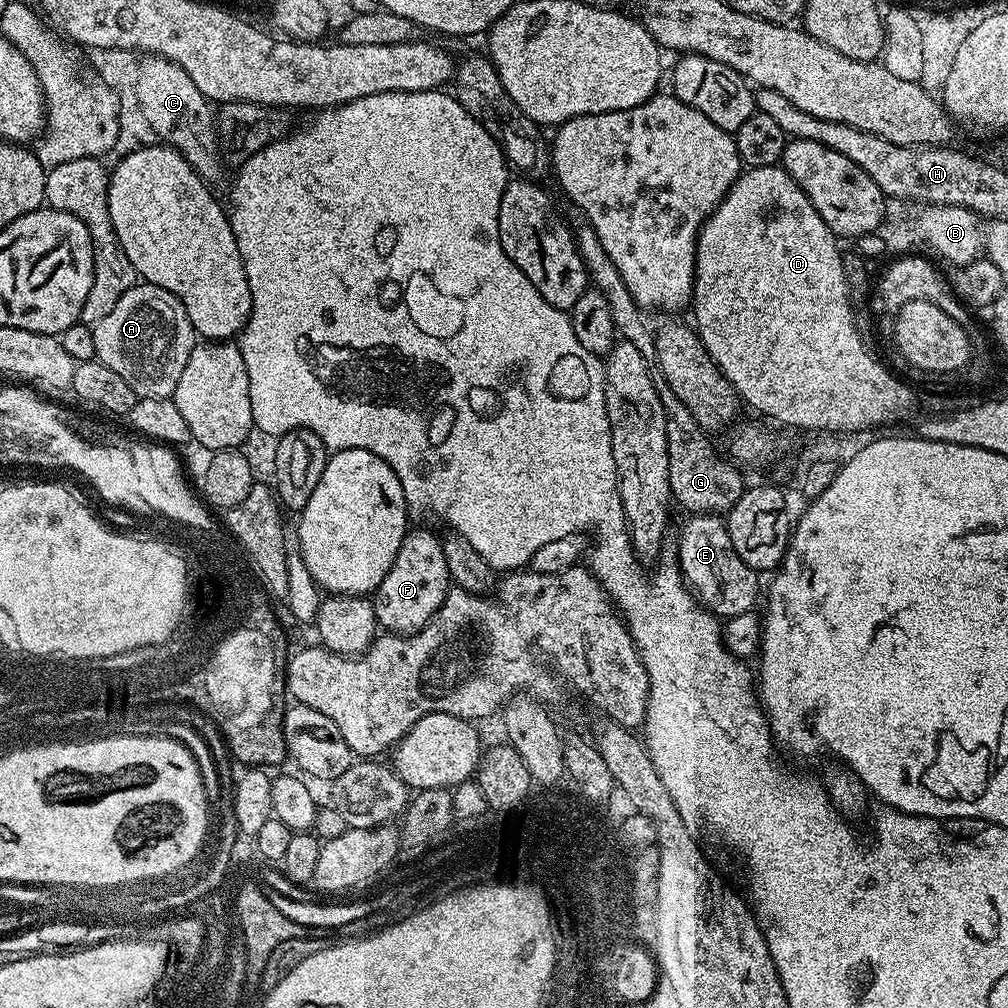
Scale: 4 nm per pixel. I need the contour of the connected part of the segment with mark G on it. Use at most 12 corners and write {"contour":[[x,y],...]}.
{"contour":[[650,378],[666,414],[673,501],[726,514],[746,487],[671,390]]}

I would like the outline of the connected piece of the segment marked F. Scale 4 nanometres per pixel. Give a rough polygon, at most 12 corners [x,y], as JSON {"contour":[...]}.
{"contour":[[409,531],[371,597],[377,625],[415,634],[450,577],[441,537]]}

